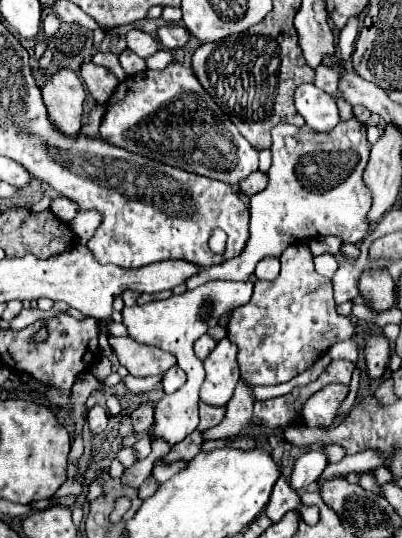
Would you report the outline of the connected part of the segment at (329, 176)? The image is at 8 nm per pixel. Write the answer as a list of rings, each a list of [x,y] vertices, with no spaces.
[[[354,117],[350,121],[340,121],[328,133],[316,133],[310,127],[276,125],[272,129],[272,167],[268,171],[268,187],[250,197],[250,239],[244,247],[244,251],[234,259],[226,259],[224,263],[218,263],[210,269],[202,269],[200,273],[192,275],[186,281],[186,287],[194,289],[212,279],[248,281],[254,273],[256,263],[262,257],[266,257],[266,255],[280,257],[280,253],[288,245],[298,243],[302,239],[340,235],[344,239],[344,243],[362,241],[370,233],[370,223],[368,223],[366,215],[372,205],[372,195],[362,179],[364,167],[368,163],[368,153],[370,153],[370,143],[366,139],[366,127],[360,121],[356,121]]]

